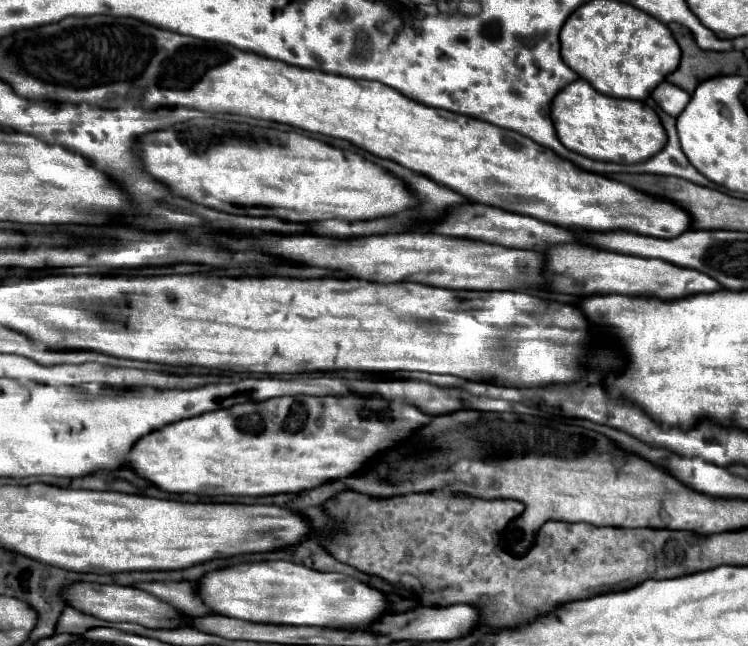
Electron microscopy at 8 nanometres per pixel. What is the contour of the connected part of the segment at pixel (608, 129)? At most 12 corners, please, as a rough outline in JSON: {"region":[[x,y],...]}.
{"region":[[577,79],[551,103],[559,141],[611,163],[667,143],[643,101]]}

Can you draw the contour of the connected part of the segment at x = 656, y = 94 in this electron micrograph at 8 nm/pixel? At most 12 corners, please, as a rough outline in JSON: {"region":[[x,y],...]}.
{"region":[[663,81],[653,99],[677,117],[689,103],[689,93]]}

